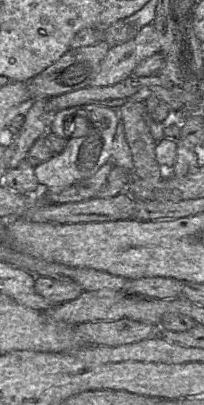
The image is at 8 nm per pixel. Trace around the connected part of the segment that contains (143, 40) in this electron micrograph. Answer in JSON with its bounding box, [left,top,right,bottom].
[89,23,160,87]

